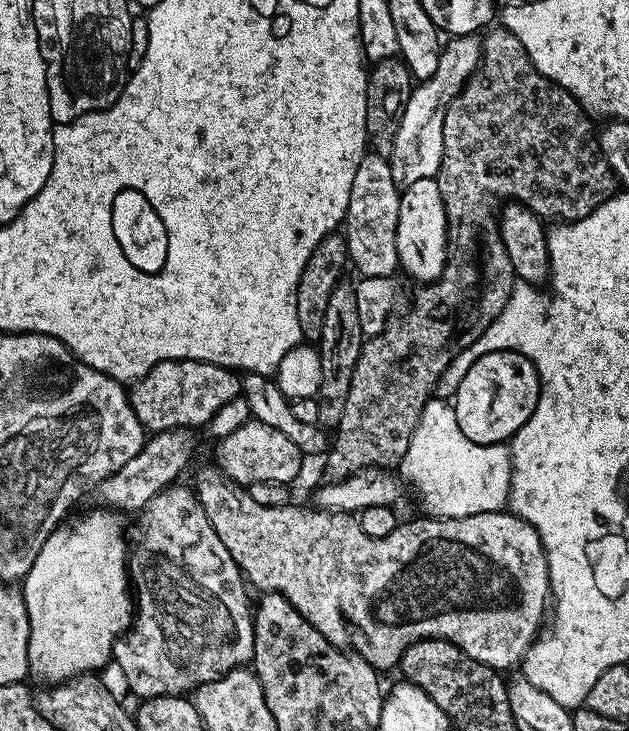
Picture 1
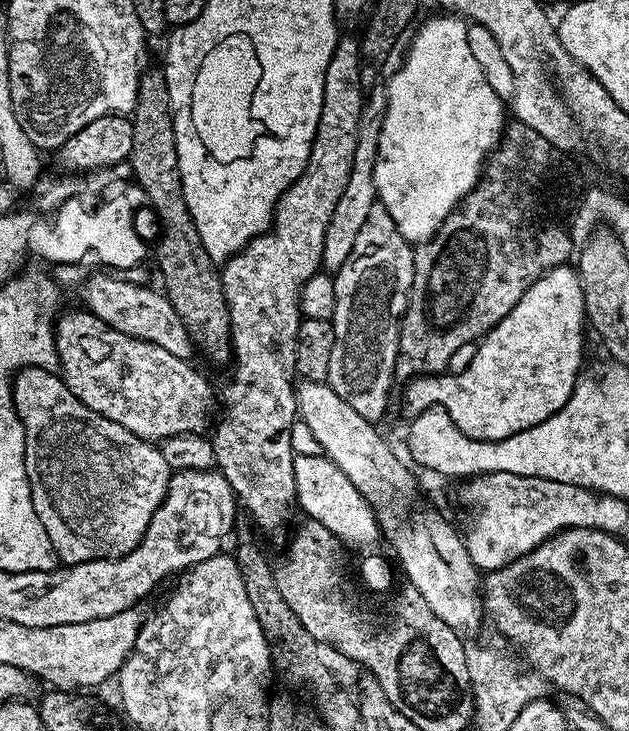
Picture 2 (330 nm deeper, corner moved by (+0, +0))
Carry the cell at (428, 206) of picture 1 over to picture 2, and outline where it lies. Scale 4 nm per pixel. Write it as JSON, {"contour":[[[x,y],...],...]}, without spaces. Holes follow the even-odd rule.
{"contour":[[[440,14],[442,16],[432,16],[420,29],[415,29],[416,37],[412,40],[408,52],[403,57],[399,68],[391,73],[392,81],[388,84],[388,104],[383,109],[381,122],[381,134],[378,136],[378,152],[374,162],[374,186],[376,187],[376,199],[380,205],[387,210],[390,218],[394,218],[394,226],[402,234],[402,238],[409,242],[423,242],[435,236],[437,230],[442,226],[442,222],[455,210],[460,201],[465,200],[472,192],[472,187],[480,181],[484,171],[485,163],[489,156],[496,150],[500,137],[506,127],[504,112],[506,116],[506,104],[500,101],[498,93],[492,89],[492,84],[488,81],[488,76],[484,73],[484,68],[480,65],[478,57],[472,53],[472,44],[468,41],[469,25],[461,17],[455,14]]]}

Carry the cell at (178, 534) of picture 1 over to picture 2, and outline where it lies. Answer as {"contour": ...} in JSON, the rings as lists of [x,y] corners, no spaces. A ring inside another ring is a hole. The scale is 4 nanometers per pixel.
{"contour":[[[21,368],[19,372],[15,373],[12,381],[12,403],[16,405],[16,412],[20,416],[20,421],[24,423],[26,474],[30,482],[34,514],[38,514],[38,522],[42,522],[42,526],[46,530],[46,538],[50,538],[52,549],[56,552],[57,561],[69,565],[90,562],[91,560],[106,560],[125,556],[130,550],[138,547],[141,538],[146,534],[146,530],[150,526],[152,516],[158,510],[160,503],[164,501],[164,496],[168,492],[168,481],[172,479],[173,470],[166,464],[166,460],[160,453],[159,447],[155,443],[130,434],[130,430],[123,428],[118,422],[114,422],[110,418],[90,410],[90,406],[83,404],[65,386],[63,379],[55,371],[46,368]]]}

